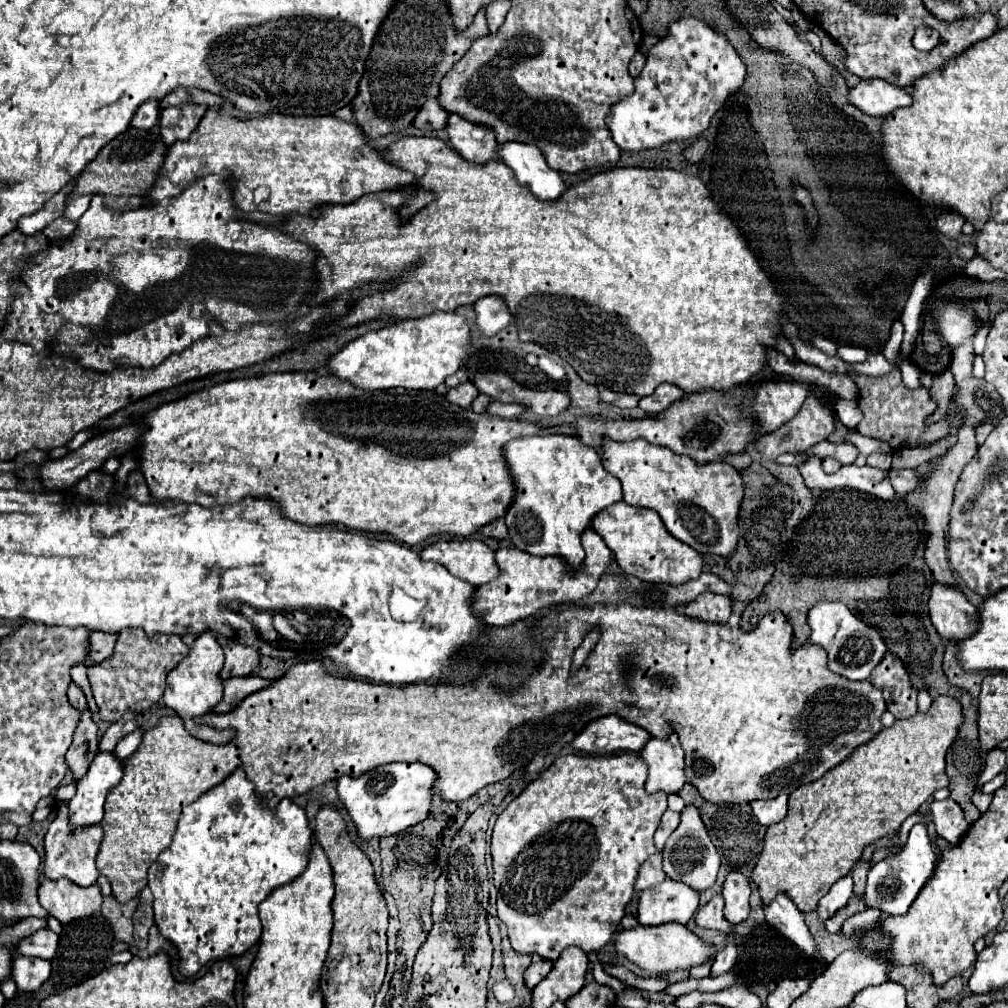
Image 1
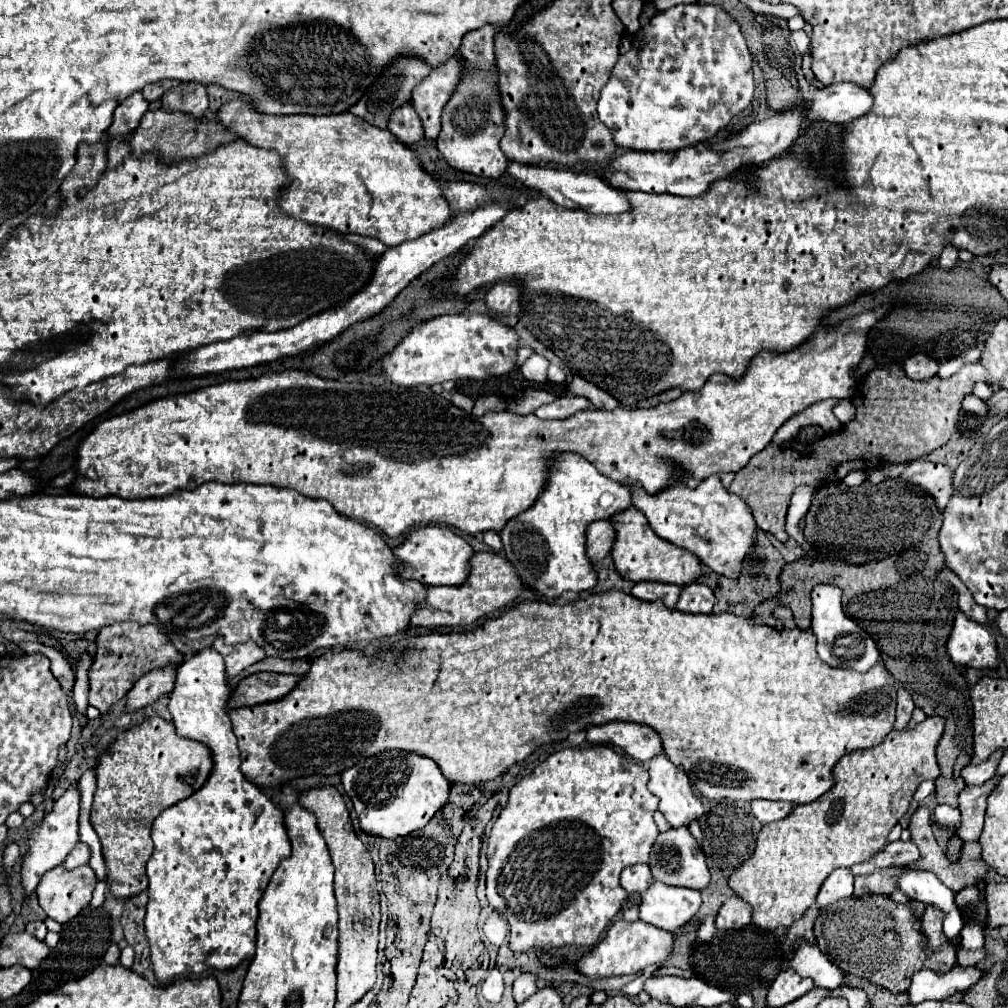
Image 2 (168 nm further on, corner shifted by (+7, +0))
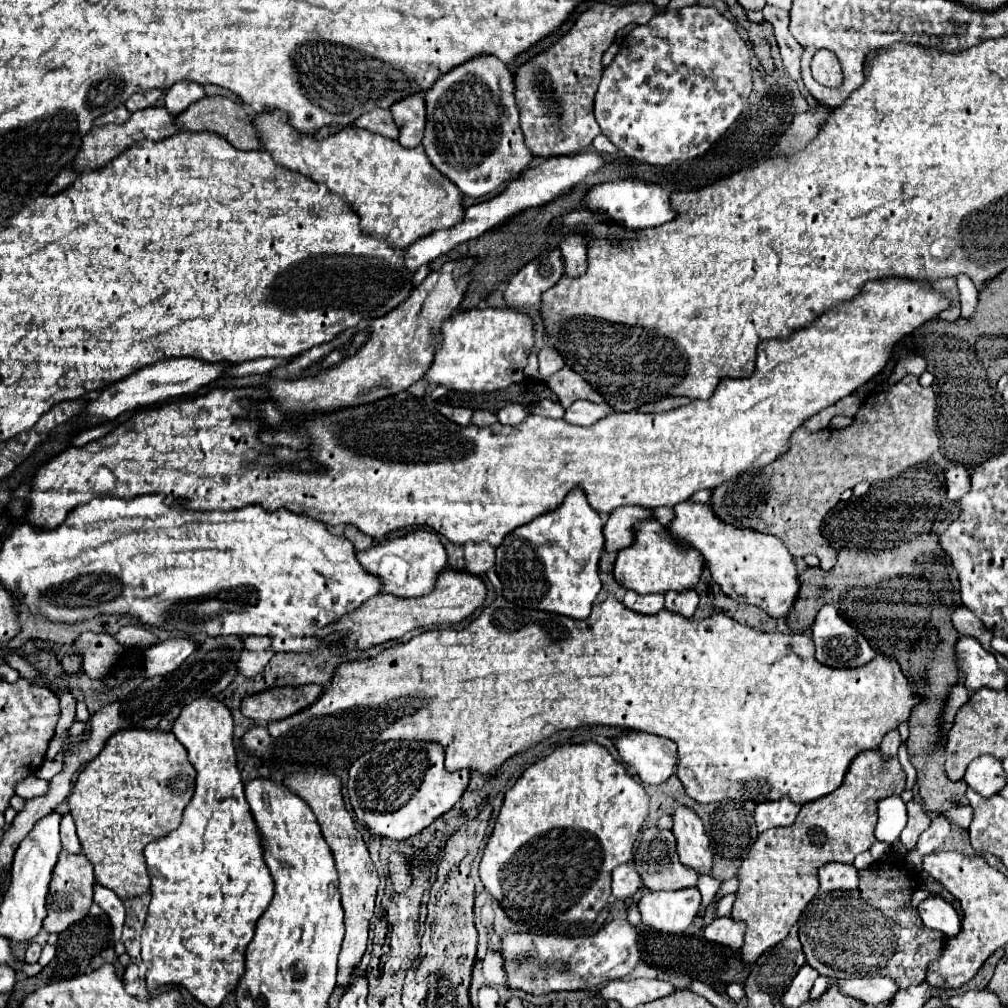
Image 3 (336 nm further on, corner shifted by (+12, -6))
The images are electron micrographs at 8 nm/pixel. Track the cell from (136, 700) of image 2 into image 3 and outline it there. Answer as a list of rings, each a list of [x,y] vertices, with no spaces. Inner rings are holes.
[[[167,639],[157,645],[151,645],[143,651],[145,655],[145,679],[157,675],[167,675],[181,667],[181,663],[195,651],[191,639]]]

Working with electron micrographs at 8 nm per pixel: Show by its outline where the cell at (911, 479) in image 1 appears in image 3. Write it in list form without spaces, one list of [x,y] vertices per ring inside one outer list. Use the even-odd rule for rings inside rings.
[[[949,465],[945,469],[945,487],[951,501],[961,499],[961,495],[969,491],[969,471],[963,465]]]

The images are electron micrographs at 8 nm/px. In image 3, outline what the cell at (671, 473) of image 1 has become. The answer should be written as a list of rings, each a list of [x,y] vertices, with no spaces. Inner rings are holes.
[[[691,499],[677,503],[673,507],[673,519],[667,529],[679,543],[701,551],[711,577],[721,585],[723,593],[739,603],[757,605],[765,609],[771,617],[785,617],[793,601],[797,599],[799,581],[795,561],[777,537],[763,535],[755,529],[741,529],[731,523],[721,521],[709,503],[695,503]]]

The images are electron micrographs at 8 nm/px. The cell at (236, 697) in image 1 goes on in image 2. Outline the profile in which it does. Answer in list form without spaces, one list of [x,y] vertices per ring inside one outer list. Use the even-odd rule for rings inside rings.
[[[254,673],[238,683],[228,703],[228,709],[252,707],[266,701],[276,701],[294,689],[300,681],[300,675],[282,675],[282,673]]]

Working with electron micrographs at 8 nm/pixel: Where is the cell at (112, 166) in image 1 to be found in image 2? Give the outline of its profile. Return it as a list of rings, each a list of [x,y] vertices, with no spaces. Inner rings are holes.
[[[156,109],[156,111],[148,111],[144,115],[138,129],[132,133],[130,145],[132,145],[132,151],[138,155],[158,149],[160,157],[164,157],[166,161],[172,161],[172,157],[176,161],[180,161],[180,159],[188,159],[188,157],[200,157],[200,155],[208,153],[210,149],[216,149],[222,143],[234,141],[236,137],[238,137],[236,133],[230,133],[224,129],[224,125],[216,119],[214,113],[196,119],[186,113],[168,113],[168,111]]]

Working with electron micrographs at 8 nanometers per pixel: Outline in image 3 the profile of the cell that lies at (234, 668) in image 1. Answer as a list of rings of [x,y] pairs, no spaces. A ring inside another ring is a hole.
[[[251,637],[254,637],[256,641],[247,641],[251,648],[245,647],[239,653],[239,661],[237,661],[237,671],[243,677],[255,677],[257,673],[261,673],[265,669],[265,665],[269,663],[269,659],[276,653],[272,647],[271,637]]]

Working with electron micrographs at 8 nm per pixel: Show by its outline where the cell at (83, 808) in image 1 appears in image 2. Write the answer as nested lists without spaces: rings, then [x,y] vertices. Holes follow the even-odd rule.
[[[76,785],[70,787],[52,807],[52,811],[48,815],[44,815],[42,823],[38,827],[34,827],[32,837],[28,841],[28,849],[22,855],[22,887],[24,887],[24,901],[30,901],[30,897],[34,895],[40,877],[50,871],[54,865],[60,865],[66,855],[70,853],[70,849],[78,843],[78,813],[80,813],[80,805],[78,805],[78,789]]]

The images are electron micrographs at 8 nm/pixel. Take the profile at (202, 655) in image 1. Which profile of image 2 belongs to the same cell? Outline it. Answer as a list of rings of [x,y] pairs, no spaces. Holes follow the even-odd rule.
[[[206,647],[178,667],[174,689],[168,699],[168,709],[174,717],[176,733],[186,739],[204,743],[212,753],[214,767],[206,783],[194,795],[180,801],[178,805],[168,807],[152,827],[154,853],[146,865],[150,887],[144,925],[150,943],[154,975],[160,983],[166,983],[188,971],[230,971],[236,969],[244,959],[252,959],[256,949],[258,901],[280,861],[292,851],[286,829],[282,825],[282,813],[256,785],[246,781],[246,777],[240,773],[240,753],[226,709],[228,699],[230,687],[226,685],[224,661],[214,649]]]

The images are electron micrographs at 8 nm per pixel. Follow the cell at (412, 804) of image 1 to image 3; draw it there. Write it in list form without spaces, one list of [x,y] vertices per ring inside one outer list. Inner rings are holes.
[[[389,741],[377,745],[351,765],[347,795],[357,821],[367,825],[373,835],[405,841],[447,813],[461,799],[467,783],[469,771],[445,771],[441,747],[437,747],[437,743]]]

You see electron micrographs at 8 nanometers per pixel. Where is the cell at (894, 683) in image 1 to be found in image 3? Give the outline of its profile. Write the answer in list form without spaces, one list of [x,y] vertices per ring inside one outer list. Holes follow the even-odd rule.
[[[891,729],[891,731],[883,737],[883,741],[881,741],[881,747],[879,747],[879,749],[881,749],[883,757],[895,757],[895,755],[897,755],[899,745],[901,745],[899,729]]]

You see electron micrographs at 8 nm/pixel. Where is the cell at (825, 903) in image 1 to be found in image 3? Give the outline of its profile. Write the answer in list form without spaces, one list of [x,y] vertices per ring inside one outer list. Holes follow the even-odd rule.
[[[825,863],[819,867],[819,891],[853,891],[857,889],[857,869],[845,863]]]

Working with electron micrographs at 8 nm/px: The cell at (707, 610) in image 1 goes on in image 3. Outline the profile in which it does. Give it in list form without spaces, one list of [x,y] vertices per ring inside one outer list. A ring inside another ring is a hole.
[[[669,591],[665,593],[665,609],[679,613],[683,617],[693,617],[699,605],[699,593],[697,591]]]

